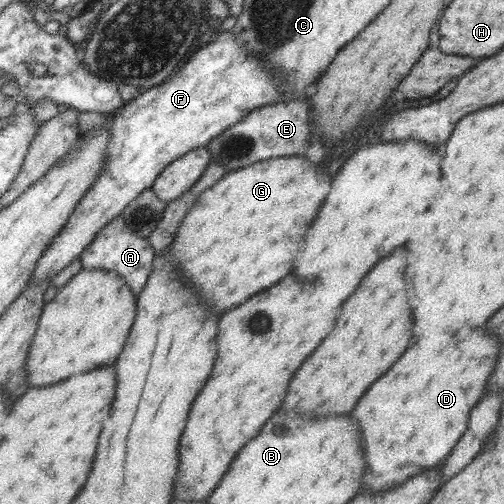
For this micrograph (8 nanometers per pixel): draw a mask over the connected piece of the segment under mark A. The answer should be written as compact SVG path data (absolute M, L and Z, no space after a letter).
M119 214L113 220L109 220L103 228L100 228L99 232L96 232L95 238L91 240L88 248L85 248L78 258L83 270L112 271L127 284L136 296L141 292L143 284L147 282L147 276L151 272L151 264L153 264L155 256L153 248L148 243L146 238L127 230L123 216Z

